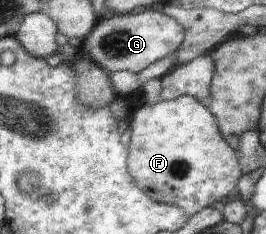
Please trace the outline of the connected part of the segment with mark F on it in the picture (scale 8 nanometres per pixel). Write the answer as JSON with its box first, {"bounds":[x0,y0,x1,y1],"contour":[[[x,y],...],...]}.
{"bounds":[128,95,240,218],"contour":[[[184,95],[172,100],[159,101],[140,107],[131,119],[130,151],[128,163],[132,163],[132,175],[136,175],[136,183],[144,187],[158,203],[174,205],[188,215],[188,218],[198,211],[210,207],[218,199],[225,200],[236,187],[240,177],[240,165],[236,153],[230,149],[230,144],[220,137],[218,120],[205,102],[200,102],[190,95]]]}

